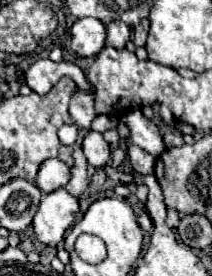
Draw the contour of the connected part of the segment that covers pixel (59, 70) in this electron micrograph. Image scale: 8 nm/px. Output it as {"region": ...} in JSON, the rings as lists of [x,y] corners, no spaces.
{"region":[[[38,59],[34,61],[28,71],[24,73],[24,79],[26,79],[26,85],[38,93],[38,95],[46,95],[56,83],[60,77],[68,75],[80,91],[88,91],[92,93],[94,87],[88,83],[88,79],[84,77],[82,69],[74,63],[66,63],[66,61],[60,61],[60,63],[54,63],[50,59]]]}

